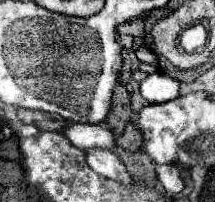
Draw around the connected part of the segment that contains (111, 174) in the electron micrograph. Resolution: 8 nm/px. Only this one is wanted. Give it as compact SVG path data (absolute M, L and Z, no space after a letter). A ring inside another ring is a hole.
M93 148L93 150L87 150L87 162L89 166L93 166L93 170L109 180L115 180L123 186L131 186L133 184L133 178L131 174L127 172L125 164L119 160L119 156L115 156L113 152L107 152L107 150L99 150L99 148Z

